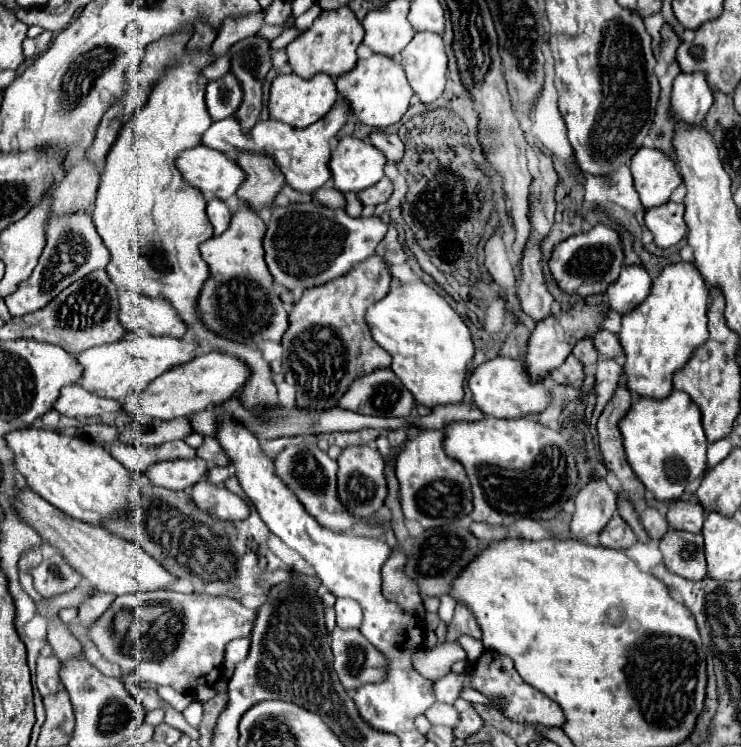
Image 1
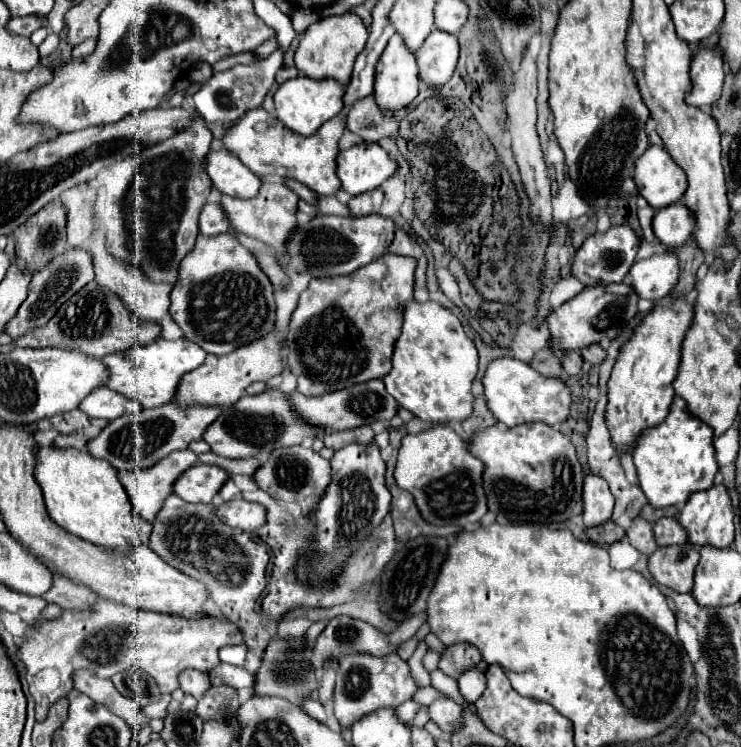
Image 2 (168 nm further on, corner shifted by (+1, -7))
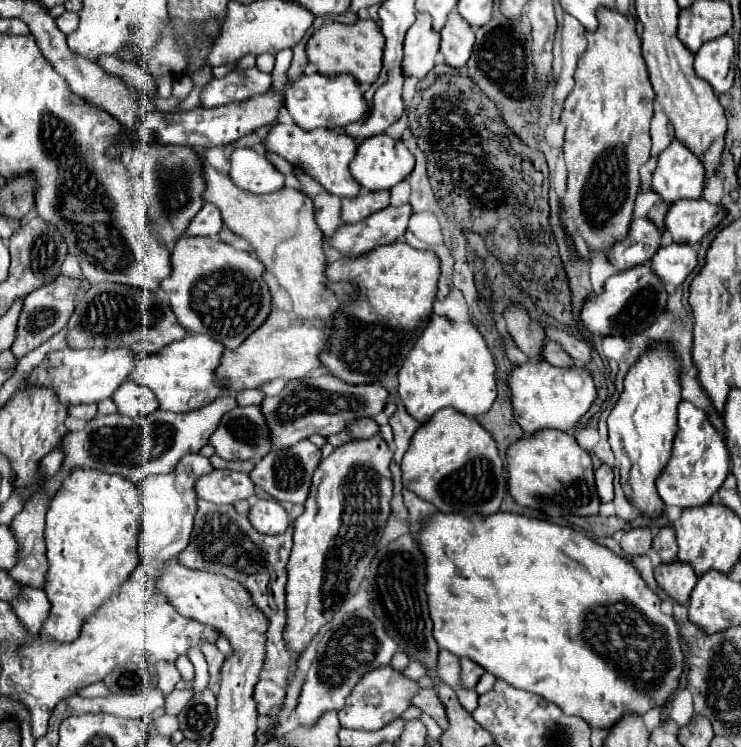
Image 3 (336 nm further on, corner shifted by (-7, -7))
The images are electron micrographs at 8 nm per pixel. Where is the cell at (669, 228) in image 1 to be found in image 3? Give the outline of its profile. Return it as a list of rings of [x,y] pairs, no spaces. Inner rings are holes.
[[[681,199],[669,205],[665,215],[665,229],[673,235],[675,243],[697,245],[721,219],[725,211],[705,199]]]

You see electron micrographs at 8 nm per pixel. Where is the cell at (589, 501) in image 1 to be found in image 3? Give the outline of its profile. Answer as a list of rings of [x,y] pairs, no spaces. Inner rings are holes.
[[[601,465],[595,471],[595,485],[597,485],[597,493],[599,493],[601,503],[613,501],[613,471],[609,465]]]

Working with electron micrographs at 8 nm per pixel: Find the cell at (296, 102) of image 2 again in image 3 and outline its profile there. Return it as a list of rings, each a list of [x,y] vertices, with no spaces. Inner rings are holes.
[[[321,73],[313,75],[301,75],[295,83],[291,83],[285,91],[285,107],[293,121],[305,129],[337,129],[345,127],[353,121],[359,121],[367,113],[367,103],[363,99],[363,93],[359,91],[359,83],[351,79],[351,75],[335,75],[335,77],[325,77]]]

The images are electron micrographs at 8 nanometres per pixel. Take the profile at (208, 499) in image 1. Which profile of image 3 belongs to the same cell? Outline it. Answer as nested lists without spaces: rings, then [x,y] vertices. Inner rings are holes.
[[[257,499],[249,511],[251,525],[265,535],[279,535],[289,525],[289,515],[275,499]]]

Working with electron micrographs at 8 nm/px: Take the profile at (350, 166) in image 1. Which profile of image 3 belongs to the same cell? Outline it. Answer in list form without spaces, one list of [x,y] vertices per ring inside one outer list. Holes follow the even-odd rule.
[[[381,133],[381,135],[365,139],[359,145],[357,155],[351,161],[351,173],[363,189],[379,191],[379,189],[391,189],[395,183],[403,181],[413,171],[413,165],[415,165],[415,159],[409,153],[409,149],[403,145],[403,141],[395,141],[387,133]]]

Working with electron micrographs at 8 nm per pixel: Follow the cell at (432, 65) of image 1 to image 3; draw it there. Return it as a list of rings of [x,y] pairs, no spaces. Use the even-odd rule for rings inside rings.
[[[453,11],[447,19],[447,25],[441,29],[441,53],[445,57],[445,63],[453,69],[461,69],[467,65],[471,53],[473,53],[475,33],[471,25]]]

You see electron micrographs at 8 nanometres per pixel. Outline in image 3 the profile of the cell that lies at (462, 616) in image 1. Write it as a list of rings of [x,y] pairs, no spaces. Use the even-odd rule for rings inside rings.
[[[461,659],[461,679],[463,679],[465,687],[473,689],[483,673],[485,673],[483,667],[479,667],[475,661],[471,661],[471,659]]]

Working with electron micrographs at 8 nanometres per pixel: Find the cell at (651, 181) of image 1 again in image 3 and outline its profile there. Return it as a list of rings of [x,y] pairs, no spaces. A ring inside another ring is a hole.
[[[677,139],[659,155],[651,189],[665,203],[677,199],[699,199],[703,195],[703,163]]]

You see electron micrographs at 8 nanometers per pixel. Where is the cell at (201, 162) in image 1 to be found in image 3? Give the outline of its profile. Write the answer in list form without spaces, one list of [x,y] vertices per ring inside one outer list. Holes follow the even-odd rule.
[[[237,147],[231,153],[229,177],[239,189],[257,195],[273,193],[285,185],[285,177],[267,161],[263,153],[243,147]]]

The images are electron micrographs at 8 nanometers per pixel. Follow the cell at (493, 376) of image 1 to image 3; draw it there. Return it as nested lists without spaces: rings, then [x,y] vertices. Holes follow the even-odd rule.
[[[527,361],[515,367],[507,375],[507,385],[511,393],[513,417],[525,433],[535,433],[545,427],[569,431],[589,411],[591,403],[597,397],[597,389],[593,385],[593,377],[589,371],[581,367],[559,369],[549,365],[547,361],[541,363]]]

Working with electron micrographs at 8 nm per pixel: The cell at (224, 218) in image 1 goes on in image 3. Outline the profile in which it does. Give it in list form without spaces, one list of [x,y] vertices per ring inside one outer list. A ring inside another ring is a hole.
[[[205,203],[201,211],[193,217],[193,221],[187,227],[187,235],[205,235],[205,237],[217,237],[223,229],[223,219],[219,215],[219,209],[213,203]]]

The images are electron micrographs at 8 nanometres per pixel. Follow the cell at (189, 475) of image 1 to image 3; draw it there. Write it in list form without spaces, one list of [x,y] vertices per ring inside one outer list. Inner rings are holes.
[[[213,469],[207,475],[201,475],[195,483],[195,493],[199,499],[219,505],[233,505],[239,499],[247,499],[255,493],[255,485],[251,483],[247,473],[229,471],[229,469]]]

